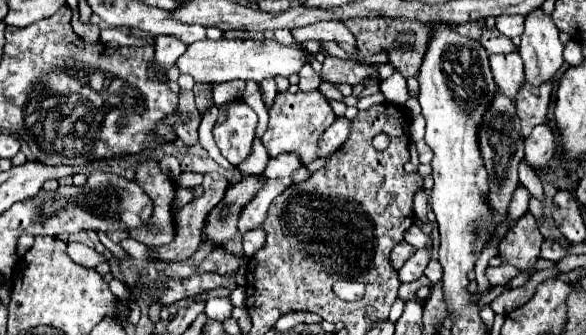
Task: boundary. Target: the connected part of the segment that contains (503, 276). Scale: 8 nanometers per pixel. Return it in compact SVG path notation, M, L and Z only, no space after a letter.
M499 265L499 267L487 267L487 277L491 281L491 285L505 285L509 283L513 277L519 275L519 269L511 267L511 265Z

